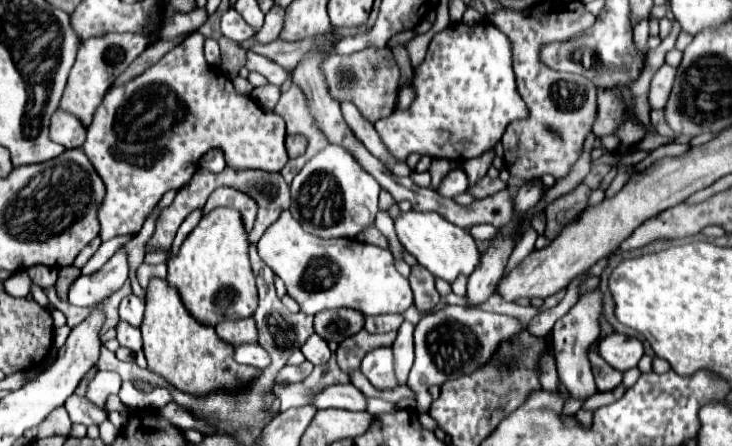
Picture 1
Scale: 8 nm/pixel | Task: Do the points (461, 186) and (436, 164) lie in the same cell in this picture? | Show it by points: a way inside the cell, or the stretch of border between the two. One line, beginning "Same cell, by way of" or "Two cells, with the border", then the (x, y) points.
Two cells, with the border (437, 191), (438, 186), (447, 176), (447, 173), (449, 173), (451, 169), (455, 169), (460, 164)

